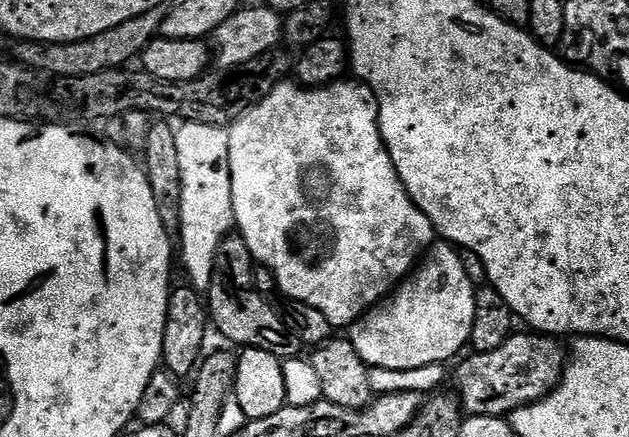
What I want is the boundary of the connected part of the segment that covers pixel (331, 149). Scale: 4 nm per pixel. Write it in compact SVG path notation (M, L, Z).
M341 78L334 84L325 84L322 88L306 88L296 82L279 84L274 90L270 90L270 94L266 94L266 98L262 98L262 102L255 104L228 128L228 137L230 182L238 235L246 242L253 261L257 265L265 264L272 271L277 286L285 292L283 295L287 299L314 306L314 310L322 310L322 314L326 314L326 318L333 326L355 324L373 304L379 304L401 280L405 279L417 267L421 257L433 247L437 239L436 229L433 228L430 218L426 218L426 214L418 210L418 206L398 178L398 170L386 150L380 133L380 104L376 101L376 93L370 85L355 78Z

